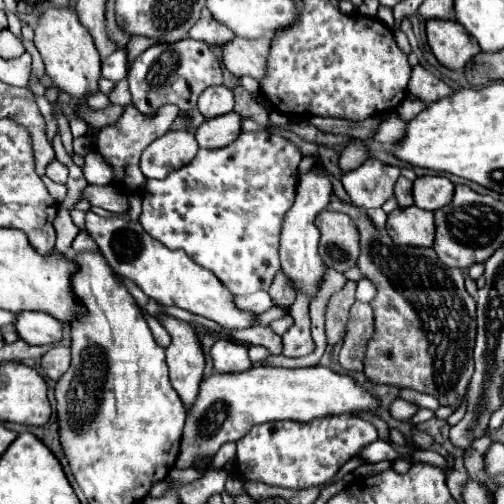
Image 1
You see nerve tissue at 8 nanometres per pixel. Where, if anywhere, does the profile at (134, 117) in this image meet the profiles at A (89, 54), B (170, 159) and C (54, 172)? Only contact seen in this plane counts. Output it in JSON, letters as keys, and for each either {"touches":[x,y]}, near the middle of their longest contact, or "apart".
{"A":"apart","B":{"touches":[143,151]},"C":"apart"}

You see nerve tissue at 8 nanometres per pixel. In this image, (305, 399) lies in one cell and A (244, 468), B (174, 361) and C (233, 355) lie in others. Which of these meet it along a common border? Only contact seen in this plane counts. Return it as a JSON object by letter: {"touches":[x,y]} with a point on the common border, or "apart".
{"A":{"touches":[297,421]},"B":{"touches":[197,395]},"C":{"touches":[234,371]}}

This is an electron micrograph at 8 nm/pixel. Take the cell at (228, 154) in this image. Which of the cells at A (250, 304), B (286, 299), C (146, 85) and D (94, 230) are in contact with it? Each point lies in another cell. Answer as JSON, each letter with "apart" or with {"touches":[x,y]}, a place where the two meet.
{"A":{"touches":[251,293]},"B":{"touches":[272,279]},"C":"apart","D":{"touches":[188,256]}}

